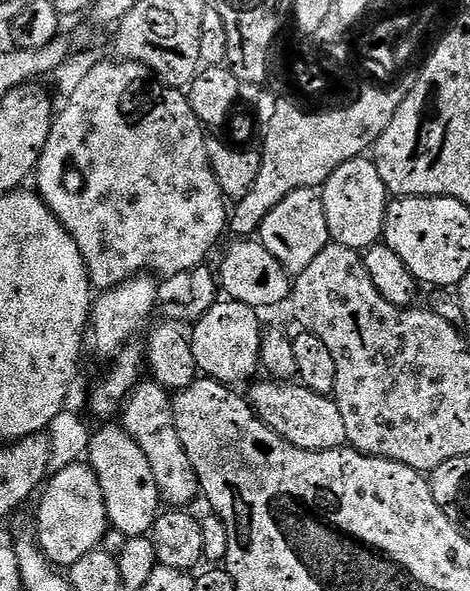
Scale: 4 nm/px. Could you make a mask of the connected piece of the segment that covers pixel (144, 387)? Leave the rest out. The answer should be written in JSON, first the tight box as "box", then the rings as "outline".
{"box":[121,380,201,508],"outline":[[[140,380],[136,382],[121,407],[121,425],[127,431],[128,436],[135,441],[137,448],[141,448],[141,452],[145,452],[145,456],[149,460],[149,468],[153,468],[153,480],[157,480],[160,499],[168,507],[187,508],[191,506],[189,504],[195,497],[197,499],[200,497],[201,491],[199,489],[199,478],[195,475],[193,464],[177,436],[177,428],[171,412],[171,399],[172,395],[169,391],[157,381]]]}

